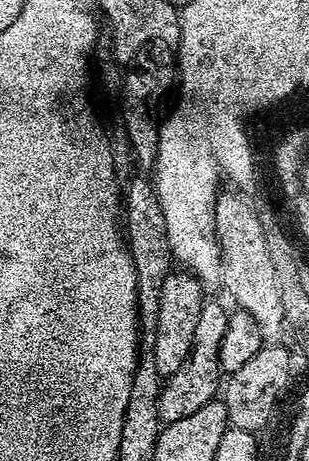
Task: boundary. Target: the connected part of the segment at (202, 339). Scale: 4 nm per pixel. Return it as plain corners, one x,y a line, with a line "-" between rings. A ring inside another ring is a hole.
203,301
200,320
196,320
196,336
190,349
188,360
176,368
176,372
163,381
160,400
158,401
158,419
165,423
175,422
192,412
204,408
204,404
215,401
220,394
220,344
224,340
228,310
218,302

